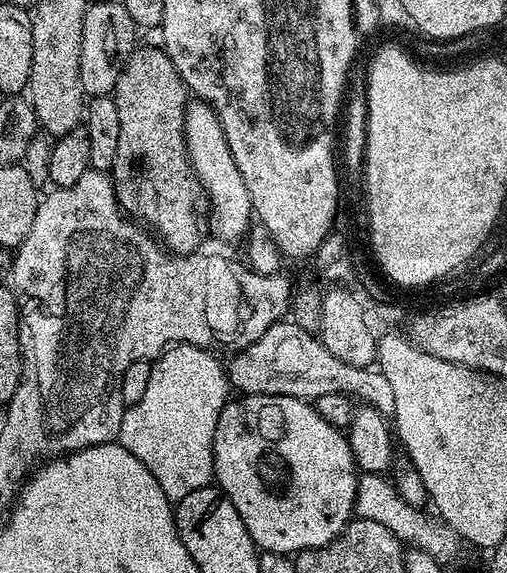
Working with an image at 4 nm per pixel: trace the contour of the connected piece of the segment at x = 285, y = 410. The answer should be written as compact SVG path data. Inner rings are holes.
M265 394L235 398L224 405L213 435L214 480L218 488L237 507L241 523L245 523L262 552L294 555L304 549L325 547L341 535L355 513L360 474L344 430L325 423L310 400Z

